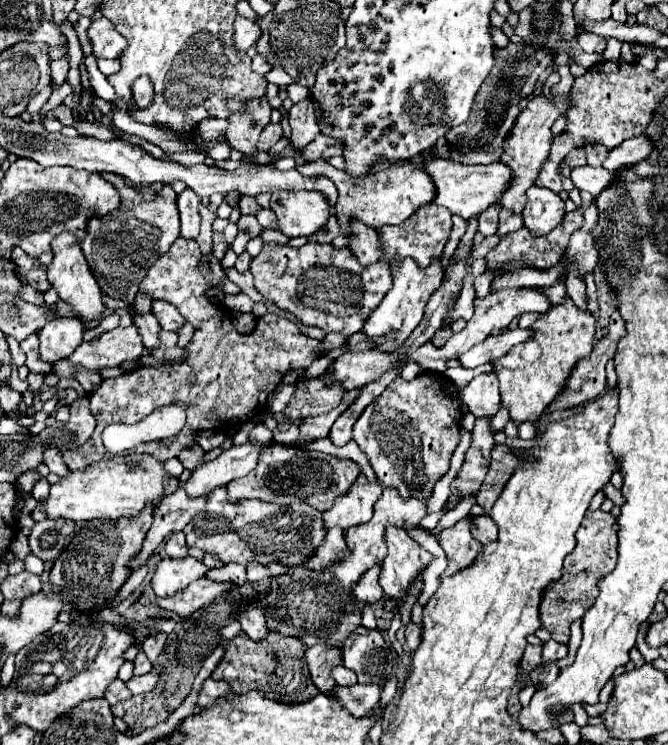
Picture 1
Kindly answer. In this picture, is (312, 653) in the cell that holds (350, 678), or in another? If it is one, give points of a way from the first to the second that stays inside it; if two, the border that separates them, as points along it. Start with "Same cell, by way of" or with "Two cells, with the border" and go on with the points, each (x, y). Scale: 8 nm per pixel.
Two cells, with the border (336, 687), (336, 682), (331, 678), (331, 672), (337, 666), (342, 665)

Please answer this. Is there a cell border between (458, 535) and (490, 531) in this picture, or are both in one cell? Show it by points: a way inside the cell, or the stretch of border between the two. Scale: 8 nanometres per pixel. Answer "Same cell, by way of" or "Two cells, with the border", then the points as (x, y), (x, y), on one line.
Two cells, with the border (472, 517), (470, 527), (471, 536), (473, 536), (475, 540), (478, 540), (482, 545)

